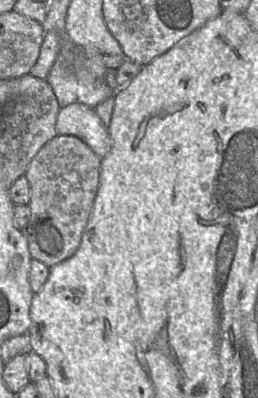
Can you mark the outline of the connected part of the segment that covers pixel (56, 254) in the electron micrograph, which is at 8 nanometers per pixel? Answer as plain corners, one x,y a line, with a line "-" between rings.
56,135
48,141
30,162
25,176
30,184
31,218
27,226
20,229
27,239
31,257
49,268
68,259
78,249
83,231
90,217
99,188
101,160
81,139
73,135

